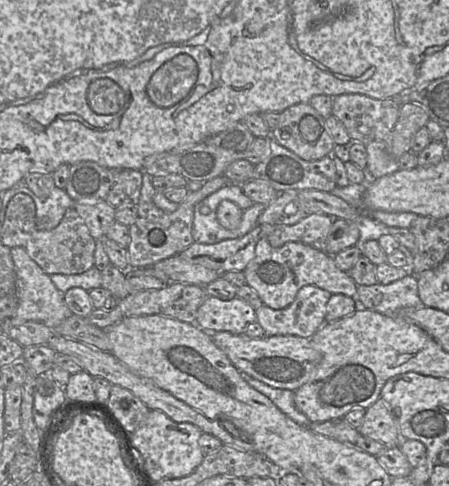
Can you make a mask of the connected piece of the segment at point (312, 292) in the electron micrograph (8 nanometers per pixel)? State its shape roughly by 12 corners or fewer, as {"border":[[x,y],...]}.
{"border":[[303,286],[286,308],[256,309],[265,337],[312,336],[332,294]]}

